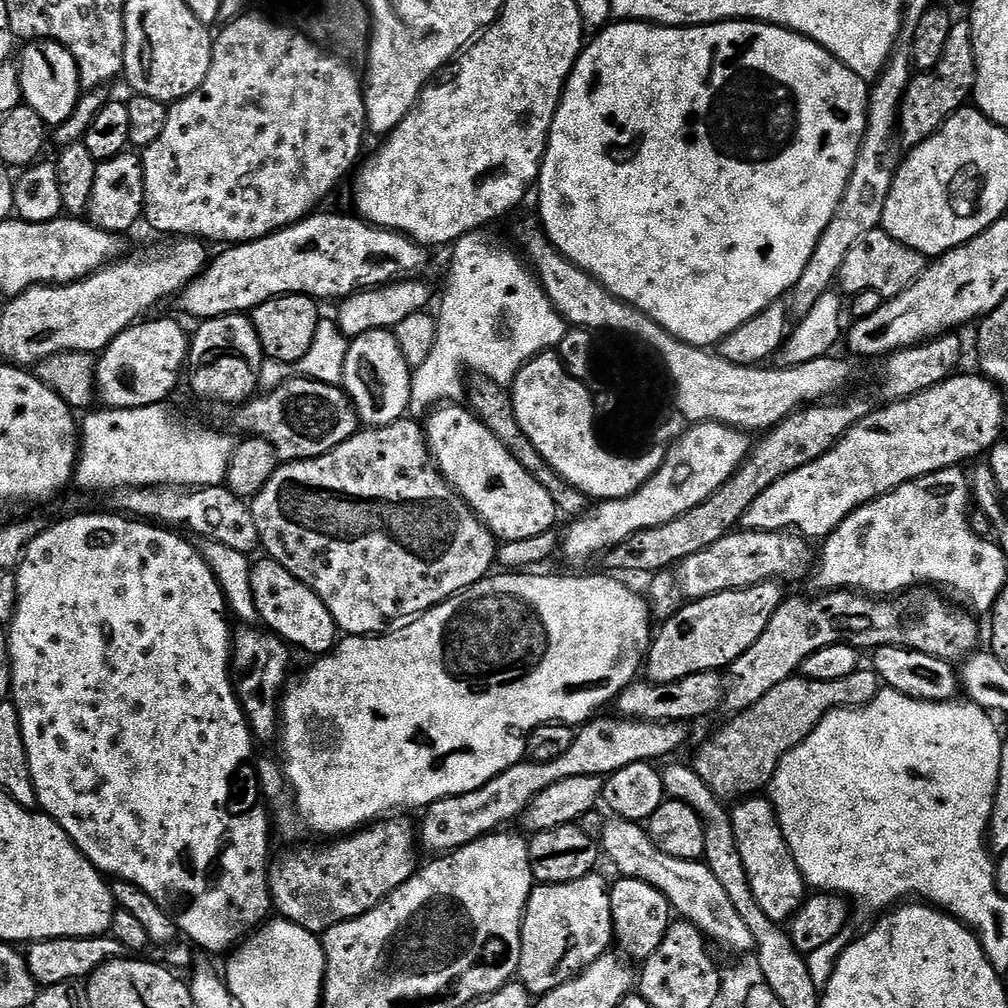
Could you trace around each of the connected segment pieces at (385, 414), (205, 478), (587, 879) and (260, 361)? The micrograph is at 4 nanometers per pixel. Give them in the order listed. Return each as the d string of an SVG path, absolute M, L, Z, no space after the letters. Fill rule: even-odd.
M374 330L355 337L348 345L342 387L356 410L357 421L370 428L381 428L405 419L412 402L412 373L406 358L402 358L395 331Z
M167 403L151 404L141 408L105 408L92 410L83 417L79 429L80 447L76 458L75 487L88 492L107 494L122 488L157 488L160 484L172 484L176 488L215 488L227 478L228 463L237 441L224 432L211 432L196 424L187 424L168 409Z
M600 874L583 876L574 882L561 884L537 883L533 887L528 905L524 911L524 921L520 931L520 971L519 983L533 998L545 996L550 990L570 982L579 972L584 972L598 957L613 947L612 907L610 906L609 881L604 881Z
M230 314L222 318L210 318L201 320L195 325L188 346L188 358L186 361L186 382L204 400L213 400L216 404L243 405L257 395L261 387L260 371L265 362L262 342L258 342L258 330L254 330L251 319L244 314Z

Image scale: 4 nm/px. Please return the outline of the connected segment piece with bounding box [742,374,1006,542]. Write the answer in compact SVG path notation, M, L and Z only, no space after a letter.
M953 374L949 376L947 380L942 381L938 386L922 390L918 394L914 394L905 400L885 403L883 405L885 408L877 407L869 416L862 418L856 423L829 452L822 454L822 458L814 458L814 462L806 462L806 466L802 466L798 470L794 470L790 474L778 478L778 482L774 482L774 486L762 490L762 494L758 494L758 498L754 498L754 503L751 504L750 510L746 510L742 521L743 527L750 532L787 532L791 530L805 538L811 538L813 541L817 540L816 542L820 542L827 538L838 526L842 526L842 522L849 514L861 508L863 504L869 504L871 500L876 500L879 496L884 496L888 492L894 492L898 486L902 486L911 480L929 476L929 474L937 472L938 470L964 466L964 463L967 465L969 462L983 457L1001 439L1002 433L1000 433L1000 431L1004 428L1004 397L1006 396L996 384L983 374L976 374L976 376L960 375L961 374Z

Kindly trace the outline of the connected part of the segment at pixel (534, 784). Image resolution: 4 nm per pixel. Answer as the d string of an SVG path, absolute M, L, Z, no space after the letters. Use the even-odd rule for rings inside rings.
M593 718L583 725L576 732L574 742L570 746L570 750L566 750L566 754L562 754L553 760L530 760L523 759L520 763L510 766L506 770L502 770L502 774L498 774L490 782L486 782L486 786L482 786L478 790L470 790L466 794L458 794L457 796L447 796L438 802L428 805L423 813L424 821L418 824L418 844L421 849L424 848L428 852L436 852L432 854L451 854L457 848L466 846L470 842L480 840L483 836L495 833L497 830L505 827L507 820L512 820L523 815L525 809L528 808L530 802L538 794L542 794L542 790L546 790L546 786L554 786L554 782L562 782L562 778L576 778L578 775L601 776L606 778L611 772L622 770L622 766L630 766L634 762L659 761L659 756L663 758L671 757L671 752L676 752L684 744L684 728L685 725L680 722L657 722L654 720L630 720L627 718L615 718L616 720L600 720L601 718Z

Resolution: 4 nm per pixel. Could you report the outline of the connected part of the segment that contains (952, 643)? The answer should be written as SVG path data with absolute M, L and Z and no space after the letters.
M917 586L899 593L895 598L877 598L851 590L816 594L813 600L796 596L786 598L778 606L774 618L762 630L762 638L746 650L730 666L726 676L723 711L745 712L784 680L797 675L800 663L810 654L831 644L851 644L861 650L894 646L913 648L949 662L960 662L981 647L977 617L947 604L932 586Z

